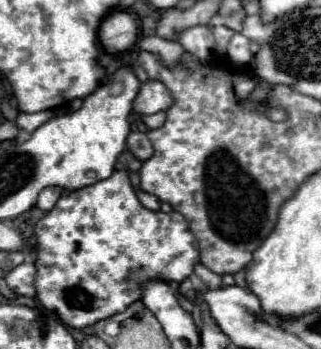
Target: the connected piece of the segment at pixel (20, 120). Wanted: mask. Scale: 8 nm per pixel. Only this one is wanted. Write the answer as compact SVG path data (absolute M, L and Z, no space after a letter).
M45 110L45 112L37 112L37 114L19 114L17 116L17 126L21 128L21 130L25 130L25 132L33 132L33 130L37 130L41 124L45 124L47 120L51 120L55 116L55 112L53 110Z

